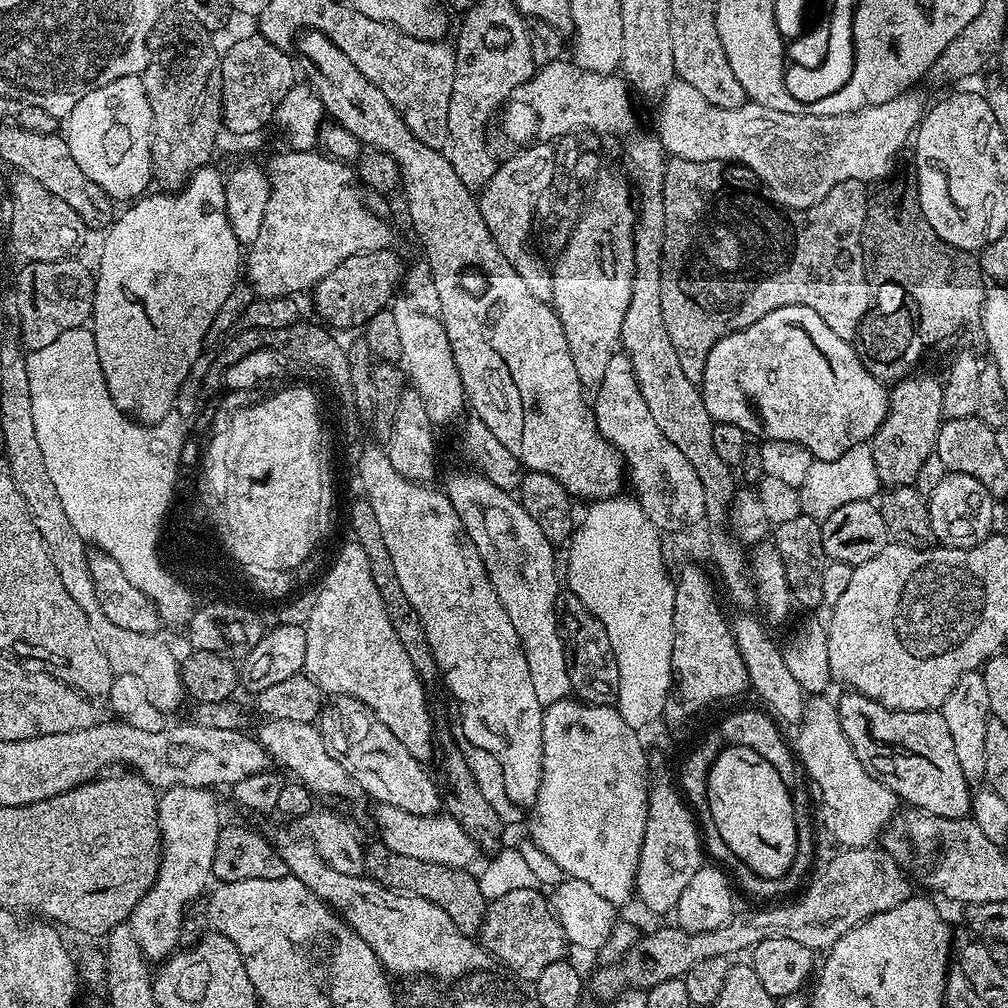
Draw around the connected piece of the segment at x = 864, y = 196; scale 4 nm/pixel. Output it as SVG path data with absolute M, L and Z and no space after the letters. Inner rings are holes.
M669 159L664 165L664 245L660 255L660 277L662 278L662 318L666 318L666 334L670 334L670 342L674 342L674 351L678 353L678 363L682 366L686 378L698 386L704 383L706 358L710 358L710 350L724 336L731 332L741 332L746 326L754 326L758 318L766 318L774 310L782 306L806 306L812 308L838 334L838 338L849 342L857 339L860 323L864 315L872 307L872 294L868 287L868 278L863 270L860 247L864 244L864 223L870 188L863 180L838 182L826 198L822 198L809 208L785 208L773 202L767 195L756 193L757 185L751 170L743 164L733 164L722 160L710 162L690 162L689 160Z

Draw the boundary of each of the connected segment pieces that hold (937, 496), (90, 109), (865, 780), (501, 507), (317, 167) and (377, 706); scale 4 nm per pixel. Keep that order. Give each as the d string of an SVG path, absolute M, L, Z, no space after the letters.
M953 472L946 474L938 482L931 496L927 497L930 526L934 526L937 541L945 548L969 548L978 546L988 536L993 535L992 519L996 516L994 497L978 482L966 474Z
M140 76L114 78L114 82L90 90L66 117L66 124L66 139L74 162L78 162L78 170L90 182L98 182L113 201L132 202L149 191L153 183L152 115Z
M816 694L805 703L804 715L798 721L800 745L795 745L794 752L807 779L811 783L812 780L816 783L816 788L820 791L825 806L829 808L828 828L832 831L833 838L840 843L839 847L841 849L866 848L875 845L881 839L884 829L888 827L888 823L892 821L892 817L898 811L898 797L865 768L858 754L854 752L854 746L850 744L844 733L837 705L833 701L831 704L830 701L824 699L828 698Z
M456 472L448 480L446 491L458 518L472 544L478 550L482 562L488 571L490 582L506 610L510 614L510 622L514 622L514 630L518 630L518 638L522 642L522 650L526 654L526 666L530 666L530 682L534 685L534 694L538 694L538 702L545 706L569 699L572 692L570 674L566 670L566 654L564 643L560 641L560 626L556 598L562 591L562 580L556 577L557 549L542 534L538 522L526 514L519 499L513 493L504 492L488 477L476 472Z
M316 150L283 151L266 164L268 178L272 181L272 193L266 202L262 230L246 252L246 280L252 285L253 293L260 298L295 297L296 292L315 289L316 283L326 278L334 266L342 266L346 258L354 258L354 254L363 252L383 252L393 247L391 226L364 205L353 169L351 172L345 161L333 160L331 156Z
M349 542L337 554L336 561L333 562L332 569L325 574L320 588L321 592L316 596L316 605L308 612L308 624L303 625L306 634L304 672L318 685L321 692L335 694L336 696L353 696L361 700L366 706L370 706L370 710L374 710L374 714L378 714L378 718L382 722L386 722L386 726L390 726L390 730L410 750L410 754L414 754L417 758L425 758L424 756L430 755L432 752L432 712L428 709L428 696L424 693L426 684L425 681L420 679L418 670L414 670L414 662L410 662L406 650L402 650L402 642L398 638L394 626L390 626L390 618L386 618L386 606L382 606L382 594L378 594L378 586L374 586L374 574L370 572L370 558L366 558L366 550L362 550L360 544Z

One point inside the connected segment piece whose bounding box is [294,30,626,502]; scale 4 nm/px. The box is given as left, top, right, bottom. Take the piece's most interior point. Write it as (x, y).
(510, 347)

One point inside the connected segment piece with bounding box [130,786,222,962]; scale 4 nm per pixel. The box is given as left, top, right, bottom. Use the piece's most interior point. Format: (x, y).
(190, 823)

